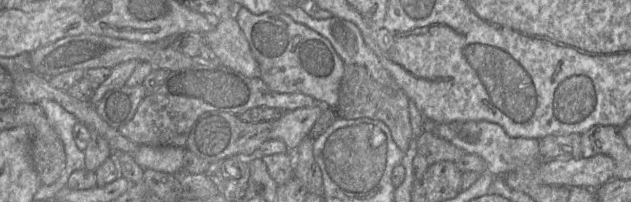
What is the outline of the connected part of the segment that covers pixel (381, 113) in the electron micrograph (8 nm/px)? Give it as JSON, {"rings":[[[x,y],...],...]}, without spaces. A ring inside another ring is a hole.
{"rings":[[[345,65],[341,82],[338,108],[341,118],[370,118],[382,121],[389,128],[397,146],[405,153],[415,138],[409,115],[409,98],[400,88],[386,88],[374,80],[360,65]]]}

